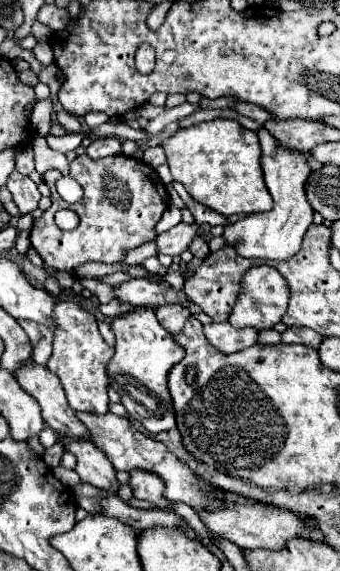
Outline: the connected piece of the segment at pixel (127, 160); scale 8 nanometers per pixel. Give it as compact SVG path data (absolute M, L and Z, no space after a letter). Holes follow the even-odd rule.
M122 153L96 161L88 155L78 155L74 161L70 161L68 175L84 187L84 199L76 205L68 205L56 193L54 183L62 177L62 173L56 169L44 173L44 183L52 191L52 205L42 213L42 217L34 219L30 231L30 245L42 257L44 267L54 271L74 271L86 261L120 263L130 249L156 239L154 227L168 207L168 193L158 173L150 165ZM58 209L72 209L78 213L80 223L74 231L60 231L56 227L54 213Z

